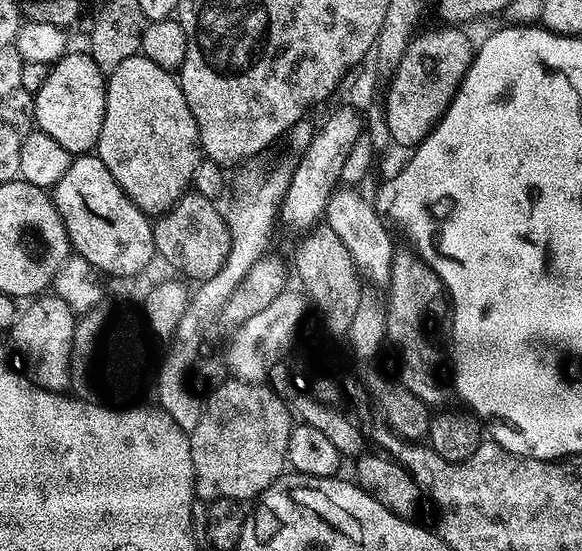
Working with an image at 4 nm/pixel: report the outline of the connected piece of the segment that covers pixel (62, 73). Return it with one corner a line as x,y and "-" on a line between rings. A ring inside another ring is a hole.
65,53
64,57
51,63
46,76
46,84
42,84
42,88
38,88
38,92
34,95
34,122
43,134
51,136
53,140
58,140
58,144
62,144
62,148
66,148
73,156
79,156
95,151
96,141
102,132
106,76
100,66
94,64
91,54
72,53

